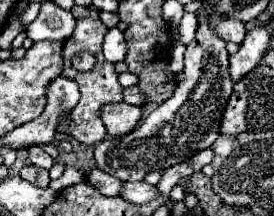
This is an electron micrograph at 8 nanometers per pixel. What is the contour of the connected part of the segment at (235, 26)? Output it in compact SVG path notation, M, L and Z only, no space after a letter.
M212 18L212 26L214 26L214 30L216 30L226 42L242 44L244 32L246 32L246 28L244 28L242 22L238 22L238 20L234 20L234 18L222 18L222 20Z

